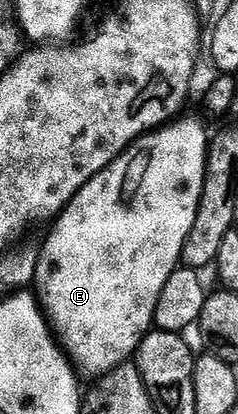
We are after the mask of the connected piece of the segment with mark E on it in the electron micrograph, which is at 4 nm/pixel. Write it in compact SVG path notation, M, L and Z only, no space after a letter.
M185 116L175 118L169 124L156 128L152 132L147 132L146 135L135 140L122 155L116 157L103 172L92 177L70 200L69 204L57 214L53 221L55 223L54 229L47 234L46 240L44 239L41 243L42 253L38 259L38 269L34 275L33 283L36 288L38 286L37 291L41 303L48 313L53 327L64 341L73 363L83 373L86 371L88 375L94 376L93 378L101 378L107 372L111 372L112 369L119 368L121 364L127 363L137 353L140 342L154 328L156 302L160 302L160 294L164 291L168 278L172 278L174 271L180 267L184 244L188 234L192 234L192 226L196 223L196 216L200 210L202 195L206 186L206 161L210 157L212 136L211 133L206 133L205 126L196 117Z

